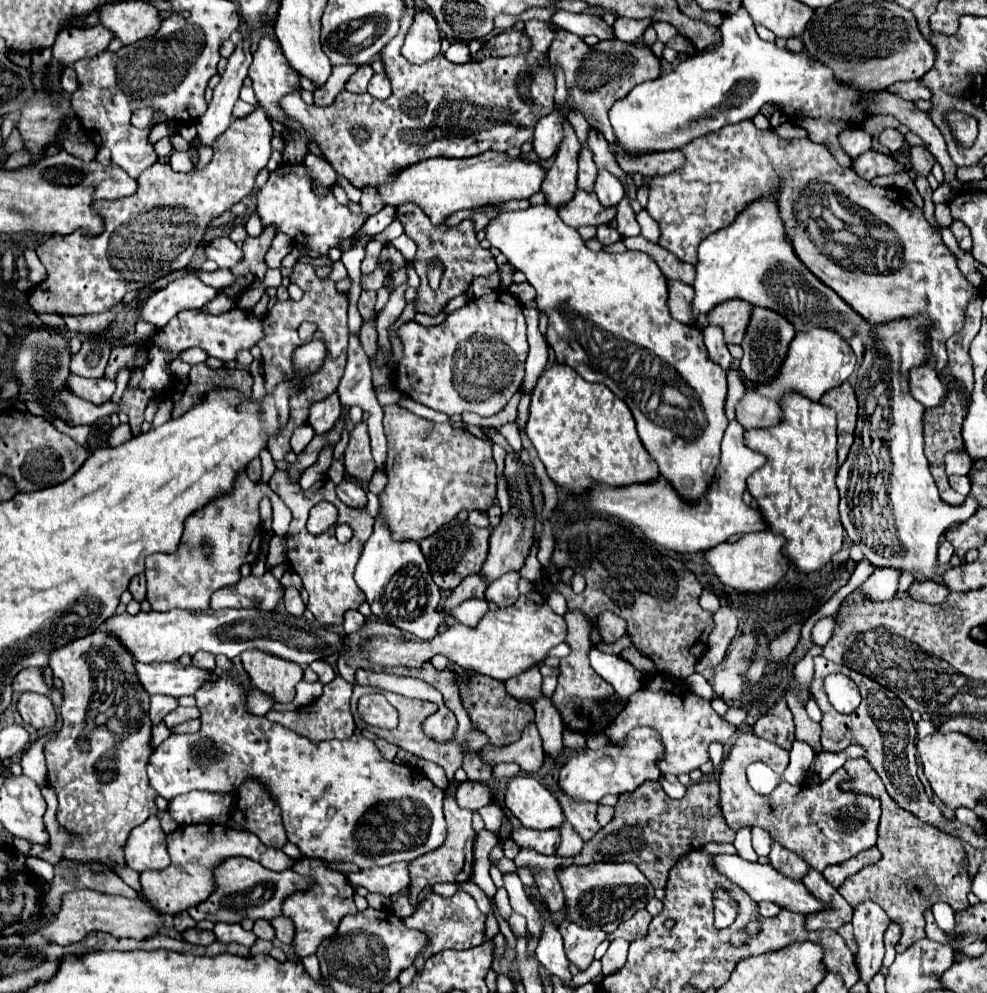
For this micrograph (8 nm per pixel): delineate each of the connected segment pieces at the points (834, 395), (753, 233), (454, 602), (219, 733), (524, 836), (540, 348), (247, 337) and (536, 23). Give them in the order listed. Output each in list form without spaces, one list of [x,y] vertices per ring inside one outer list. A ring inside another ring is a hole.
[[[843,382],[841,386],[831,388],[821,398],[821,404],[837,412],[837,436],[839,436],[837,452],[839,452],[839,462],[843,464],[853,444],[853,432],[855,432],[855,422],[857,422],[857,398],[855,398],[853,386],[849,382]]]
[[[775,192],[765,198],[753,200],[745,206],[745,210],[735,218],[731,226],[705,238],[699,244],[699,262],[695,268],[695,316],[709,312],[719,302],[739,298],[751,302],[753,306],[763,306],[781,314],[795,326],[797,332],[807,332],[819,326],[833,332],[837,330],[837,334],[845,340],[853,336],[861,336],[863,340],[867,340],[873,334],[873,324],[857,314],[847,302],[843,302],[797,258],[793,246],[785,236],[785,222],[779,216]],[[797,292],[801,292],[803,296],[809,292],[817,298],[817,302],[805,308],[801,306],[801,302],[793,302],[793,294]]]
[[[475,574],[471,578],[465,578],[465,582],[461,582],[461,586],[457,586],[447,598],[445,598],[445,606],[443,606],[443,616],[451,616],[451,608],[459,606],[461,602],[467,602],[471,598],[485,598],[485,582],[481,582],[481,576]]]
[[[217,674],[213,680],[207,680],[195,692],[195,699],[201,712],[201,730],[197,734],[171,734],[153,750],[147,762],[149,782],[165,800],[191,790],[237,792],[247,778],[257,778],[281,808],[289,842],[297,844],[307,858],[351,862],[359,868],[387,866],[401,860],[411,862],[443,844],[445,790],[437,788],[417,768],[409,766],[407,772],[405,764],[385,760],[379,748],[361,734],[353,734],[347,740],[311,742],[277,722],[269,722],[265,716],[251,714],[247,710],[247,688],[229,674]],[[329,806],[337,806],[337,814],[331,820],[327,818]]]
[[[519,828],[513,830],[511,838],[521,846],[521,848],[533,848],[539,854],[553,854],[553,850],[561,842],[561,830],[551,828],[551,830],[529,830],[529,828]]]
[[[531,304],[527,310],[527,342],[529,342],[529,356],[527,356],[527,372],[523,380],[523,394],[529,394],[535,388],[535,382],[547,368],[547,342],[545,336],[539,332],[539,318],[537,306]]]
[[[233,309],[225,314],[219,314],[219,316],[211,316],[211,314],[205,314],[199,310],[185,310],[185,312],[177,314],[165,328],[157,330],[157,334],[149,342],[145,342],[145,348],[149,354],[149,364],[143,368],[143,380],[139,384],[139,390],[153,392],[155,396],[163,390],[169,390],[173,386],[173,376],[169,374],[169,362],[175,360],[181,350],[199,346],[209,356],[215,356],[221,362],[231,362],[231,360],[235,360],[235,356],[241,348],[251,348],[261,338],[263,338],[261,318],[255,318],[249,310]]]
[[[413,14],[401,22],[401,34],[389,42],[385,52],[381,52],[381,60],[385,62],[385,72],[391,78],[393,94],[387,100],[377,100],[369,94],[351,94],[341,92],[337,100],[331,106],[307,106],[299,94],[285,96],[285,110],[289,110],[291,118],[297,118],[305,126],[305,134],[293,132],[293,142],[285,146],[283,160],[289,164],[301,164],[307,154],[307,142],[315,140],[323,154],[327,156],[329,164],[335,168],[335,172],[343,174],[355,188],[365,186],[381,186],[387,184],[393,174],[399,170],[429,160],[429,158],[471,158],[477,154],[483,154],[487,150],[495,152],[507,152],[513,146],[523,146],[525,142],[533,142],[533,130],[541,116],[551,112],[553,106],[553,94],[555,94],[555,78],[549,74],[547,68],[543,68],[543,56],[549,44],[555,38],[555,30],[551,22],[543,20],[527,20],[527,32],[533,32],[531,52],[529,56],[507,56],[507,58],[487,58],[483,62],[467,62],[467,64],[453,64],[447,62],[443,54],[439,54],[435,60],[425,62],[421,66],[409,64],[401,56],[401,44],[403,36],[407,34],[407,28],[413,22]],[[529,76],[531,80],[531,96],[533,102],[525,102],[517,92],[517,78]]]

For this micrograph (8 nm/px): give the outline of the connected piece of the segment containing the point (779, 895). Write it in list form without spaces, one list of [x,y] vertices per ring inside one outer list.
[[[715,854],[711,856],[711,864],[713,868],[729,878],[733,884],[737,884],[741,890],[745,890],[755,902],[761,902],[761,900],[769,900],[789,912],[799,912],[799,914],[811,914],[811,912],[817,912],[817,910],[823,910],[823,904],[821,902],[815,902],[815,898],[809,894],[809,890],[805,890],[803,882],[793,882],[789,878],[785,878],[783,874],[779,874],[777,870],[773,870],[769,864],[759,864],[759,862],[749,862],[741,856],[727,856],[727,854]]]

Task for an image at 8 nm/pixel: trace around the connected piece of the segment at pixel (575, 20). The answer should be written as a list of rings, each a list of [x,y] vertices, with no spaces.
[[[555,10],[555,14],[551,16],[551,22],[557,28],[573,32],[581,38],[585,38],[589,34],[595,34],[599,40],[613,38],[613,30],[597,14],[573,14],[567,10]]]

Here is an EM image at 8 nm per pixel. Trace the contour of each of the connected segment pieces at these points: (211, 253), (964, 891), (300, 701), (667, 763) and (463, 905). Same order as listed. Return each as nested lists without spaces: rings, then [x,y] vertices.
[[[225,236],[211,240],[209,244],[203,246],[203,250],[205,250],[205,256],[207,256],[209,260],[217,262],[219,268],[233,268],[233,266],[241,260],[241,254],[243,254],[243,252],[241,252],[229,238],[225,238]]]
[[[864,757],[849,758],[843,767],[850,776],[850,780],[843,784],[847,790],[881,800],[877,848],[881,850],[883,858],[877,864],[865,866],[857,874],[849,876],[837,890],[853,908],[865,900],[873,900],[875,904],[879,904],[887,912],[887,916],[901,926],[901,940],[897,944],[897,952],[901,954],[913,942],[925,938],[921,916],[935,902],[943,900],[953,910],[969,908],[967,894],[971,892],[971,878],[967,876],[965,850],[957,838],[945,834],[943,830],[927,822],[921,822],[915,814],[909,814],[907,810],[903,810],[887,794],[881,778]]]
[[[301,680],[301,682],[297,684],[297,696],[295,696],[295,700],[293,700],[291,704],[276,703],[271,710],[287,711],[301,708],[301,706],[307,706],[307,704],[315,702],[315,700],[321,696],[321,690],[323,690],[323,684],[321,684],[321,682],[309,684],[309,682]]]
[[[655,672],[653,676],[649,676],[649,680],[629,698],[629,704],[619,714],[619,718],[615,718],[615,722],[605,730],[605,734],[611,738],[613,744],[621,746],[627,734],[639,726],[647,726],[661,736],[665,750],[657,766],[661,774],[675,774],[675,776],[689,774],[691,770],[707,764],[709,744],[713,742],[727,744],[737,730],[733,724],[725,722],[725,718],[713,710],[711,700],[693,694],[691,690],[687,690],[683,680],[663,672]]]
[[[461,890],[451,898],[443,898],[435,892],[429,892],[417,906],[415,914],[405,918],[405,926],[417,928],[417,930],[423,930],[425,934],[429,934],[429,946],[425,948],[425,954],[421,954],[421,958],[417,958],[417,962],[415,962],[417,974],[421,974],[423,964],[441,950],[447,950],[447,948],[467,950],[467,948],[473,948],[473,946],[479,946],[485,942],[485,914],[477,908],[475,900],[467,892],[461,892]]]

